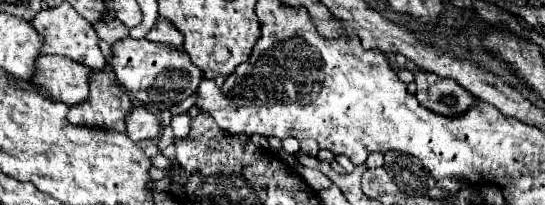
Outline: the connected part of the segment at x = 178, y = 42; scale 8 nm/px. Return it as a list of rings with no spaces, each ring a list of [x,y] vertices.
[[[158,19],[156,25],[152,27],[152,31],[146,35],[146,39],[152,41],[152,43],[164,43],[164,45],[170,45],[170,47],[174,47],[174,49],[182,49],[184,39],[182,39],[180,31],[176,31],[176,29],[170,27],[170,25],[172,25],[172,23],[168,23],[168,21],[164,21],[164,19]]]

